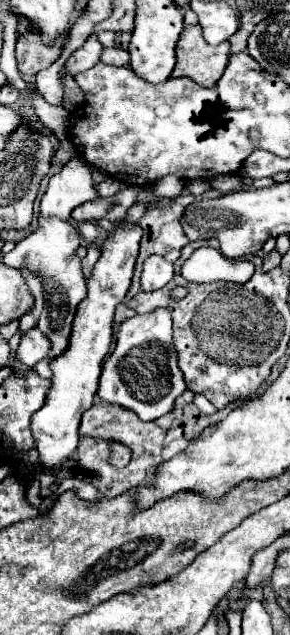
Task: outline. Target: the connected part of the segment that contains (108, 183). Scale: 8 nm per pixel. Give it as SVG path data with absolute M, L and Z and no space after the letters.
M107 178L105 181L95 184L95 190L101 197L111 197L120 190L121 182L114 178Z

